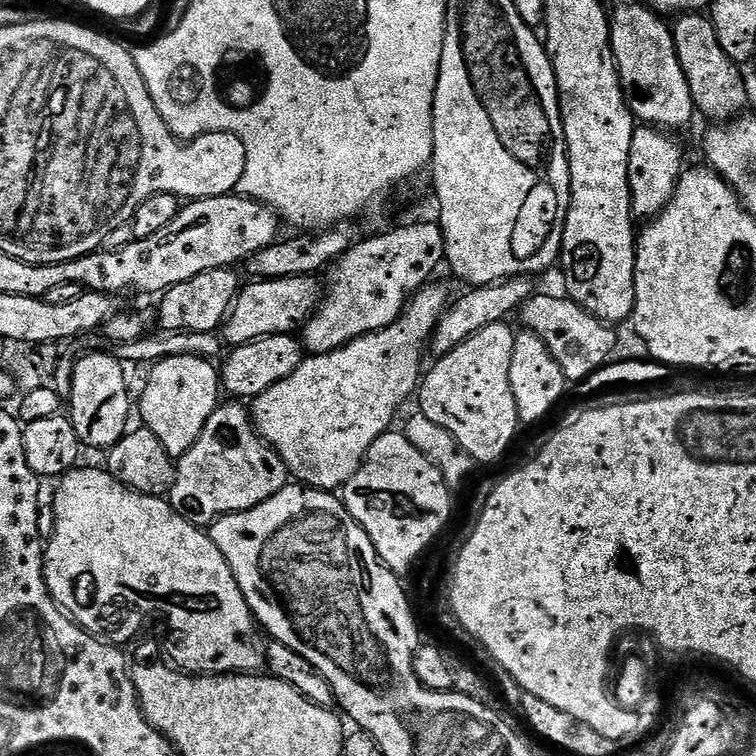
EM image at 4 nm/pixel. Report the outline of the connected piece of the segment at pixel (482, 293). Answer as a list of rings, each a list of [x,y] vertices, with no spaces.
[[[512,276],[508,280],[502,280],[494,284],[482,284],[472,286],[467,289],[465,296],[455,297],[454,303],[441,316],[439,324],[436,326],[436,333],[432,335],[430,341],[431,351],[436,351],[437,357],[442,357],[450,350],[462,346],[466,338],[478,334],[491,324],[499,324],[507,321],[508,315],[517,313],[530,297],[537,295],[538,288],[535,288],[533,277],[530,276]]]

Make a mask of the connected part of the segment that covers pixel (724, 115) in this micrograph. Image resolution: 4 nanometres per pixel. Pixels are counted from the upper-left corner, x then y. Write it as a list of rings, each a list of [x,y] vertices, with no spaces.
[[[684,14],[677,24],[671,25],[674,46],[678,50],[678,62],[682,62],[682,70],[686,74],[686,82],[690,82],[690,94],[696,104],[699,115],[709,116],[712,122],[727,122],[745,115],[748,104],[748,84],[744,81],[741,65],[735,64],[722,50],[718,42],[718,34],[714,30],[711,19],[704,14]]]

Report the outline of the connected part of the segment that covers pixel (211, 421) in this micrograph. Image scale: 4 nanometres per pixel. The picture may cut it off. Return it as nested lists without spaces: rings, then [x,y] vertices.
[[[240,402],[221,403],[210,414],[200,437],[186,450],[184,456],[176,460],[176,477],[170,493],[172,511],[182,514],[186,522],[197,526],[211,526],[221,516],[232,512],[245,512],[269,500],[278,490],[290,483],[290,473],[282,458],[266,443],[252,426],[249,409]]]

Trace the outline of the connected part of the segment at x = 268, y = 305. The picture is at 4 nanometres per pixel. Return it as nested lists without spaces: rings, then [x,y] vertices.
[[[295,276],[245,283],[232,303],[228,319],[222,325],[223,339],[235,346],[249,344],[263,336],[282,336],[299,329],[322,303],[322,284],[318,281],[316,276]]]

